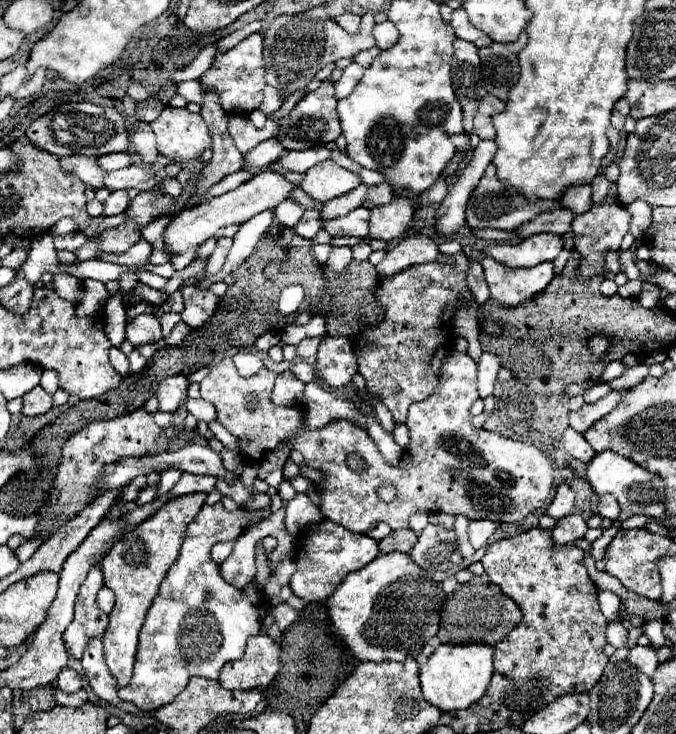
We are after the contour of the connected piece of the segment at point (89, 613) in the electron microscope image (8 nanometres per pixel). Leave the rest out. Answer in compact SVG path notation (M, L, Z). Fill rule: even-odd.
M91 568L77 594L75 618L63 634L67 652L75 660L83 656L89 638L101 638L107 630L109 620L103 620L103 612L97 608L95 602L95 596L101 588L103 588L103 572L99 568Z

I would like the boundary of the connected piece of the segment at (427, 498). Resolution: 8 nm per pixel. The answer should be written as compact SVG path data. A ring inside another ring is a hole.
M453 350L453 352L447 356L447 360L445 360L445 364L443 364L443 368L441 368L441 374L443 374L443 380L441 380L441 384L439 384L437 392L435 392L435 394L431 394L429 398L425 398L425 400L421 400L421 402L413 402L413 404L409 406L406 426L409 429L409 432L411 432L411 444L409 444L409 448L405 450L405 454L403 454L403 462L401 462L399 466L389 466L389 464L383 460L383 456L379 454L377 446L371 442L369 434L367 434L365 430L361 430L361 428L353 426L353 424L351 424L351 422L347 422L347 420L331 420L331 422L329 422L327 426L323 426L321 430L301 432L301 434L297 436L297 440L295 440L295 450L299 450L299 452L303 454L305 464L307 464L309 468L315 468L315 470L319 470L319 472L323 474L323 481L319 484L319 488L321 490L320 509L325 518L331 520L331 522L337 522L337 524L345 526L345 528L347 528L347 530L351 530L351 532L361 534L361 532L365 532L365 530L367 530L373 522L381 522L381 520L383 520L383 522L387 522L393 530L409 528L409 516L411 516L415 510L421 510L421 512L463 514L463 516L467 516L469 520L485 518L485 520L493 520L493 522L523 522L523 518L525 518L527 514L531 514L531 512L539 510L539 508L547 502L547 498L549 498L549 494L551 494L553 478L555 478L555 474L553 474L553 466L551 466L551 462L547 460L547 456L545 456L545 454L543 454L537 446L533 446L533 444L515 442L515 440L503 438L501 434L491 434L491 432L487 432L487 430L483 430L483 428L475 428L475 426L471 426L471 424L469 424L469 418L471 418L469 408L471 408L471 404L479 398L479 392L477 392L477 364L475 364L475 362L473 362L467 354L461 354L461 352ZM349 454L359 454L359 456L363 458L363 462L365 462L363 470L351 470L351 468L347 466L347 456L349 456ZM381 484L393 484L393 486L397 488L397 496L395 496L395 500L393 500L393 502L389 502L389 504L387 504L387 502L381 502L381 500L379 500L379 496L377 496L377 488L379 488Z

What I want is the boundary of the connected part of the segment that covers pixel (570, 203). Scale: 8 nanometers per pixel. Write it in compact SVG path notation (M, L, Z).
M583 184L583 186L573 186L571 190L567 190L567 194L563 194L561 202L565 208L569 210L575 210L575 214L583 214L587 212L591 206L593 206L593 200L591 200L591 184Z

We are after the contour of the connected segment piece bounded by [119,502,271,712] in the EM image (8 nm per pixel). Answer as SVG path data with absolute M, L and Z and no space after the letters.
M221 502L209 506L205 504L197 518L189 524L185 542L181 546L181 554L177 556L175 564L169 568L167 576L163 578L159 586L159 594L155 596L145 624L139 634L139 648L137 648L137 660L135 660L135 670L131 676L131 682L119 690L119 698L125 702L133 702L137 708L145 712L153 712L159 706L169 704L189 682L191 676L203 676L217 680L221 668L243 656L245 642L249 636L257 636L261 632L259 624L259 606L255 606L249 596L231 586L229 582L223 580L219 572L219 564L211 560L211 546L217 542L229 542L237 540L239 534L243 534L247 528L257 526L261 520L271 516L271 504L261 508L261 510L237 510L237 512L227 512Z

